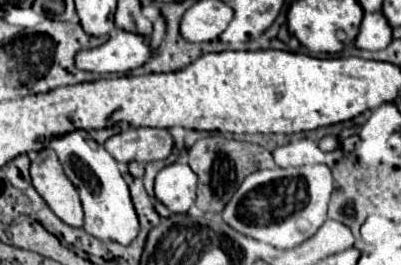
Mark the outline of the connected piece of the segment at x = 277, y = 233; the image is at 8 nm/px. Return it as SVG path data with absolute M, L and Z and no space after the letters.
M323 163L311 167L261 169L245 177L221 215L227 225L247 237L279 249L293 249L325 223L331 191L333 175Z

